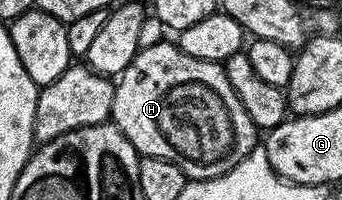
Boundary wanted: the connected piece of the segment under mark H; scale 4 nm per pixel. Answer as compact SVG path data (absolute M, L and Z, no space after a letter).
M173 41L142 47L137 52L131 65L127 65L127 69L116 80L111 119L138 153L142 156L163 157L163 161L179 165L189 181L214 179L235 169L235 165L248 157L259 143L259 129L251 117L247 117L243 101L235 97L235 89L231 89L231 81L227 81L224 66L191 57L183 53Z

